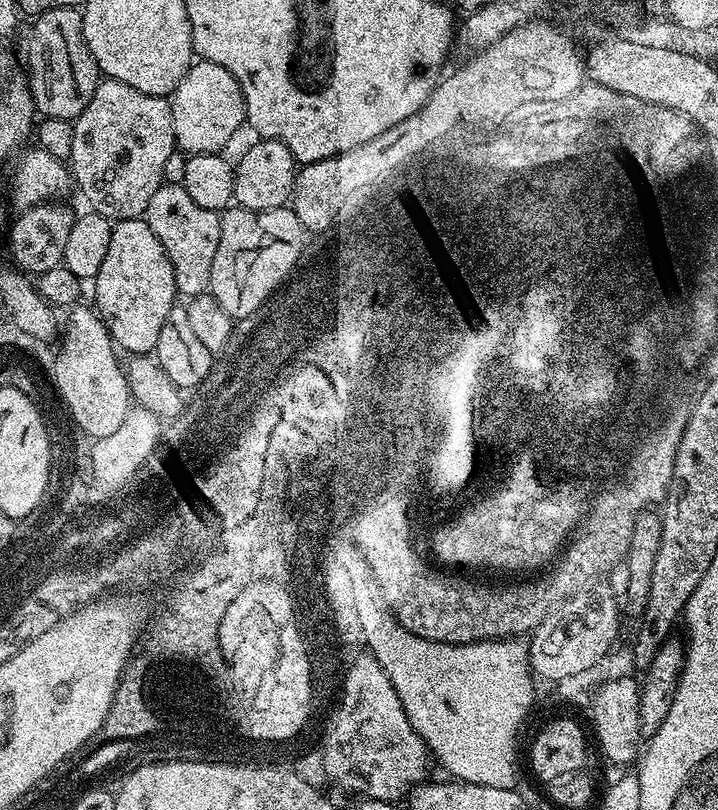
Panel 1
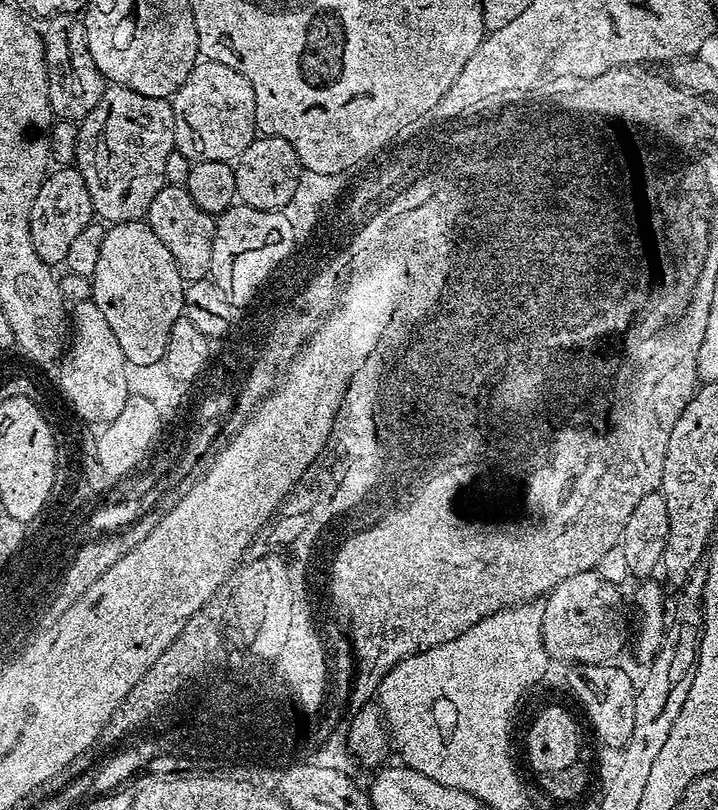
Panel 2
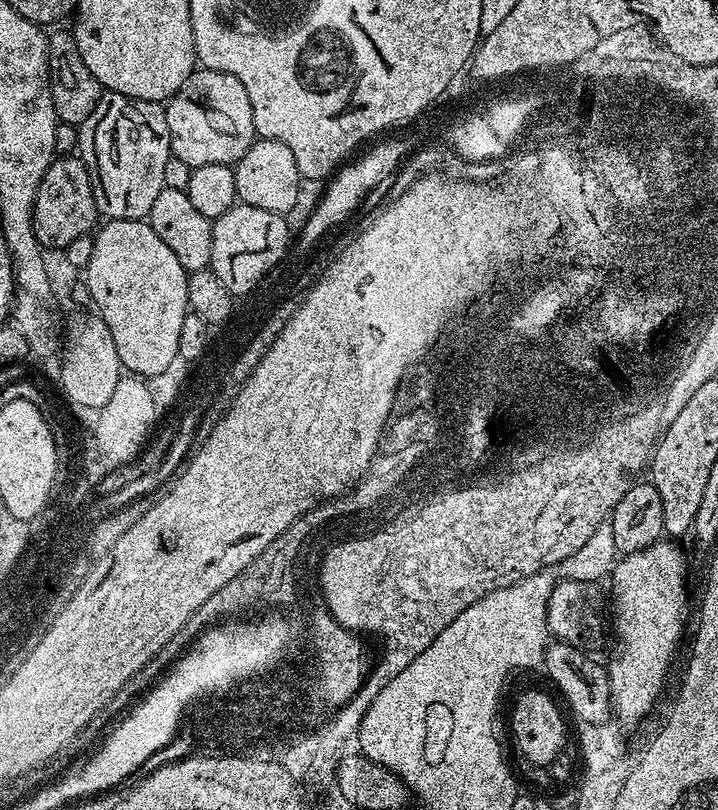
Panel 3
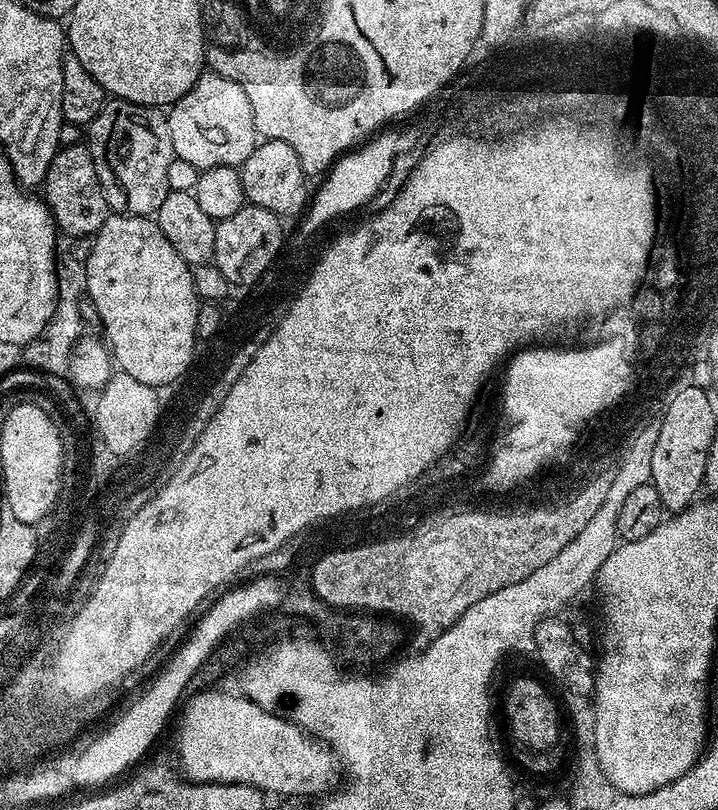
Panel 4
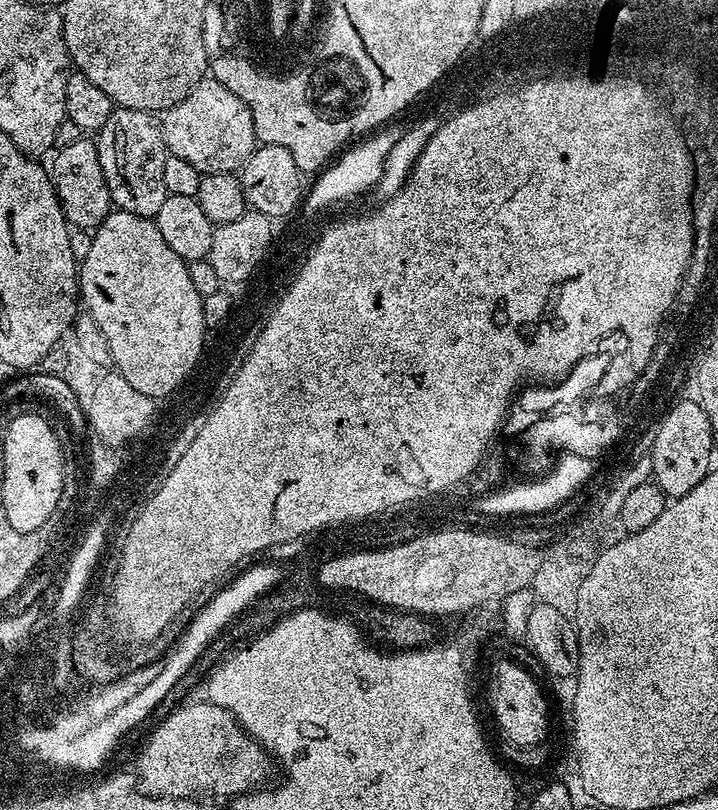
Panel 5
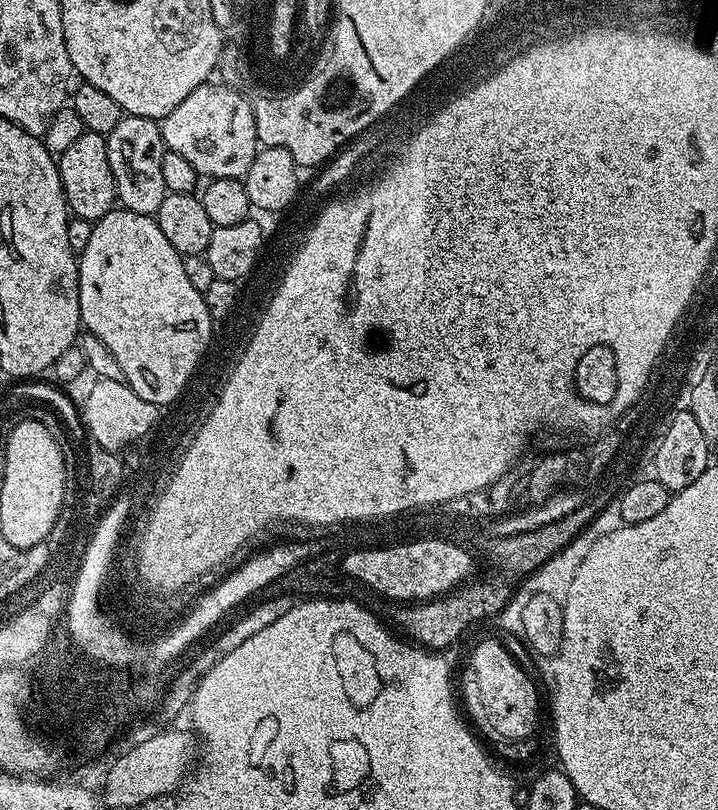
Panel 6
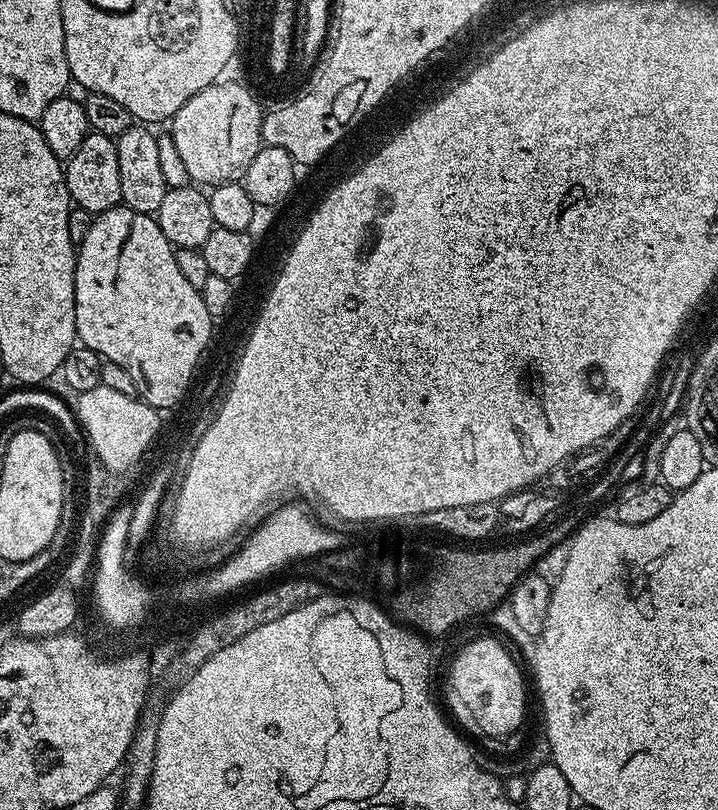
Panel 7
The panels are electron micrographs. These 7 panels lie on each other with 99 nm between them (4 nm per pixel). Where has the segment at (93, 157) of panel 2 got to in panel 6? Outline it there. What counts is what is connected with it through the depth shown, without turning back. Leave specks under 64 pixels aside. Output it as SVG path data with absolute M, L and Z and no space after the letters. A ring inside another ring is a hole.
M126 114L118 122L118 126L114 126L114 130L110 130L106 139L110 154L110 170L114 174L114 182L116 183L117 201L132 212L137 212L143 216L152 216L158 210L158 206L162 206L162 198L169 193L166 182L162 182L162 158L166 149L159 123L150 118Z

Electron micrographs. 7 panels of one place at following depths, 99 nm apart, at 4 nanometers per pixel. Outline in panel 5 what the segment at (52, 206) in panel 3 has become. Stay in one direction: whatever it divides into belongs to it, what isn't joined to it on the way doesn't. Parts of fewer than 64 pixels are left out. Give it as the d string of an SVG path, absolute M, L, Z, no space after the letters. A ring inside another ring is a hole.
M81 138L78 142L70 142L70 146L56 148L50 175L52 185L58 194L58 202L64 211L64 217L72 228L94 230L113 211L112 195L106 174L102 174L100 151L92 138Z

